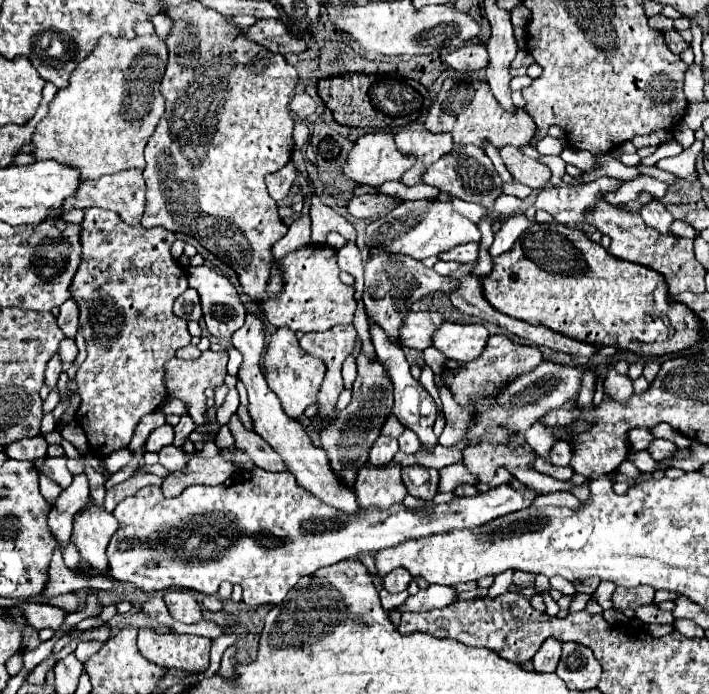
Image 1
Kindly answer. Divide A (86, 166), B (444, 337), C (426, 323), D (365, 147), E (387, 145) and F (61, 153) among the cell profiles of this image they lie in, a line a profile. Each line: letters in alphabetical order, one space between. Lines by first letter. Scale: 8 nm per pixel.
A F
B
C
D E

